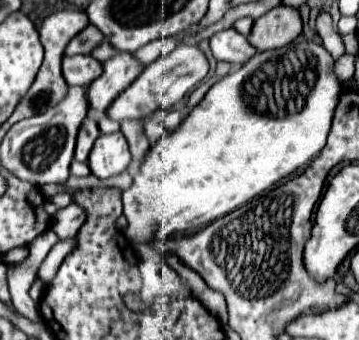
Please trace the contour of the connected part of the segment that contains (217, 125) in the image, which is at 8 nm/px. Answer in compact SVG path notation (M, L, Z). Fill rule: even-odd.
M300 40L300 42L292 42L284 48L276 48L276 50L266 50L266 52L258 52L254 54L242 68L238 68L236 72L230 72L228 76L224 76L222 80L218 80L208 94L204 96L204 102L200 102L200 106L196 106L196 110L192 110L192 114L188 114L176 130L172 130L170 134L166 134L158 144L154 144L148 150L148 156L144 156L144 162L140 164L140 172L134 176L134 182L128 190L122 192L122 204L124 204L124 216L128 220L128 228L126 228L126 236L130 242L152 242L152 240L166 240L168 236L176 234L176 232L196 232L204 226L208 226L210 222L238 210L240 206L244 206L248 200L252 200L254 196L258 196L264 190L270 190L278 180L294 174L298 168L304 168L326 144L326 136L330 132L330 122L334 116L334 108L338 104L340 98L340 84L334 76L334 60L330 56L330 52L316 42L310 40Z

